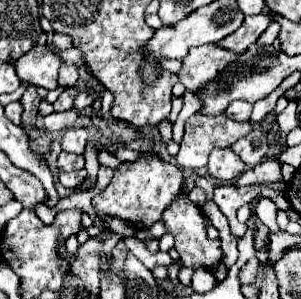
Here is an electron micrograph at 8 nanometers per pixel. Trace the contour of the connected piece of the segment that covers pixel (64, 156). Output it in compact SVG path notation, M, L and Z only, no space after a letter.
M61 152L61 154L59 154L59 160L57 160L57 166L59 166L59 170L65 170L65 172L81 170L81 168L85 166L85 158L83 158L81 154Z

